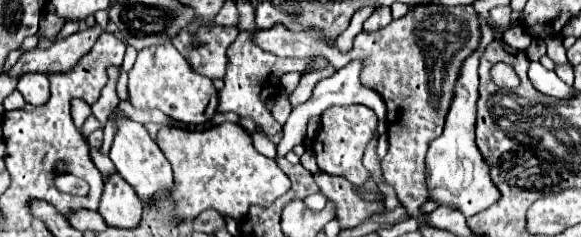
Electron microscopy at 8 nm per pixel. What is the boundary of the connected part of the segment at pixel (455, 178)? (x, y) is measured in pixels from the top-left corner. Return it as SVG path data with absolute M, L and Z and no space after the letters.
M480 16L482 20L482 40L480 40L480 48L476 50L476 54L472 54L462 70L460 70L460 78L456 82L456 94L454 94L454 100L452 100L452 106L448 110L448 116L446 116L446 124L444 124L444 132L440 138L436 138L432 144L430 144L430 150L426 154L426 176L428 176L428 188L430 188L430 200L436 200L440 206L456 206L462 210L462 214L466 218L490 208L494 202L500 200L500 190L494 186L494 182L490 180L490 168L488 164L484 162L484 156L482 152L478 150L476 142L474 142L474 124L476 124L476 103L478 100L478 58L480 54L484 52L484 48L488 46L488 42L492 42L492 30L486 26L484 18Z

